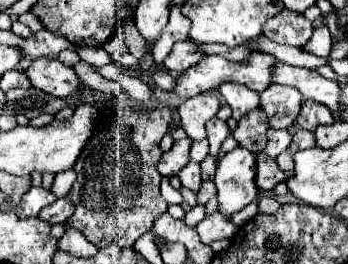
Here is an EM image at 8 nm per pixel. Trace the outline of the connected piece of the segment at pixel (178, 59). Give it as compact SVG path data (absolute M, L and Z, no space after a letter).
M184 40L184 42L177 42L174 45L164 62L164 68L176 76L176 74L182 74L184 70L188 70L190 66L198 64L202 58L204 58L204 52L202 52L200 44L196 44L192 40Z

